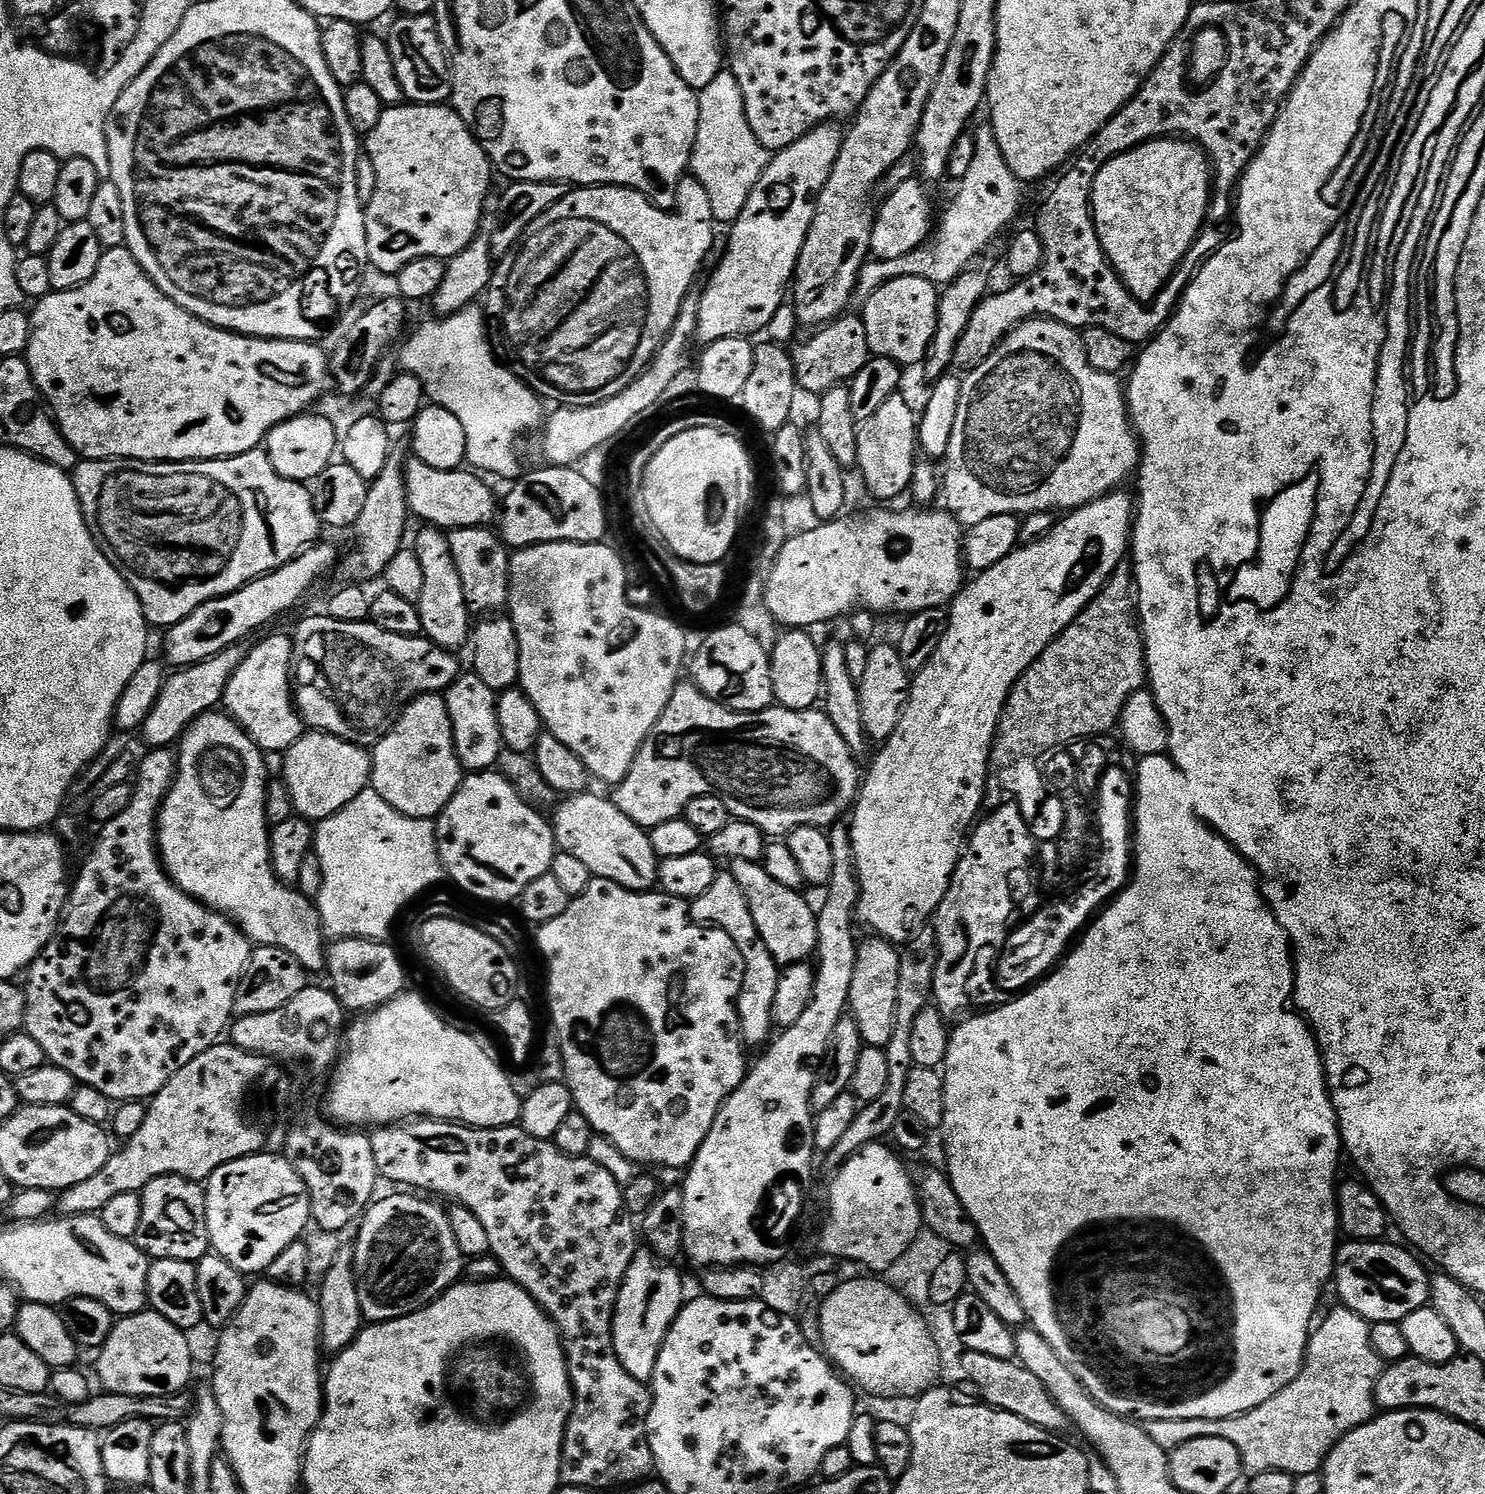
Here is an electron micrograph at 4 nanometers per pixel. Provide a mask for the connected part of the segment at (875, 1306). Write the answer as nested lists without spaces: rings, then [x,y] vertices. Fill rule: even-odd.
[[[883,1278],[868,1279],[872,1280],[846,1281],[845,1279],[843,1282],[840,1282],[837,1289],[824,1300],[820,1308],[821,1340],[824,1343],[824,1352],[826,1353],[827,1359],[831,1361],[857,1389],[860,1387],[862,1391],[869,1392],[870,1395],[877,1396],[880,1400],[915,1401],[917,1398],[923,1396],[925,1392],[929,1392],[937,1381],[941,1379],[938,1348],[935,1345],[934,1338],[931,1336],[931,1331],[928,1329],[928,1324],[924,1316],[921,1315],[920,1310],[915,1305],[911,1304],[898,1290],[892,1289]]]

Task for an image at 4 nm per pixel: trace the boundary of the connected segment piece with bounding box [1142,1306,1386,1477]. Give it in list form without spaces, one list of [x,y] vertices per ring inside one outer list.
[[[1336,1306],[1336,1309],[1334,1309],[1324,1321],[1322,1320],[1323,1319],[1315,1325],[1314,1331],[1309,1335],[1308,1352],[1304,1356],[1304,1365],[1298,1374],[1298,1378],[1294,1378],[1294,1382],[1290,1382],[1290,1386],[1286,1386],[1278,1394],[1274,1394],[1274,1398],[1262,1402],[1262,1406],[1254,1406],[1254,1410],[1243,1412],[1237,1416],[1231,1416],[1225,1420],[1183,1420],[1182,1418],[1165,1418],[1165,1420],[1159,1420],[1159,1422],[1146,1422],[1142,1425],[1144,1432],[1150,1434],[1150,1438],[1154,1438],[1154,1442],[1158,1442],[1158,1446],[1162,1446],[1162,1450],[1169,1454],[1178,1446],[1182,1446],[1194,1438],[1226,1438],[1226,1442],[1231,1442],[1231,1444],[1237,1448],[1240,1461],[1244,1467],[1244,1472],[1247,1473],[1249,1477],[1262,1474],[1266,1470],[1282,1470],[1286,1474],[1295,1477],[1301,1476],[1302,1474],[1320,1472],[1324,1467],[1324,1461],[1328,1459],[1328,1455],[1332,1453],[1336,1443],[1338,1443],[1346,1433],[1354,1431],[1355,1428],[1361,1428],[1362,1425],[1373,1419],[1374,1413],[1378,1408],[1376,1402],[1376,1383],[1378,1382],[1381,1372],[1383,1372],[1386,1367],[1385,1361],[1380,1359],[1380,1355],[1374,1350],[1374,1346],[1370,1342],[1370,1325],[1368,1321],[1362,1319],[1358,1314],[1354,1314],[1354,1310],[1350,1310],[1343,1306]]]

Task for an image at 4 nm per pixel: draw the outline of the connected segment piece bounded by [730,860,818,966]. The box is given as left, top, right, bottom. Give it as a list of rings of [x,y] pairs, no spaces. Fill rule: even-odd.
[[[733,860],[730,871],[734,878],[738,878],[738,886],[742,886],[746,894],[750,914],[754,914],[757,937],[766,942],[766,950],[774,954],[776,963],[787,966],[811,961],[818,942],[818,930],[816,912],[808,905],[807,898],[803,896],[805,893],[790,886],[782,886],[782,882],[774,882],[760,862]]]

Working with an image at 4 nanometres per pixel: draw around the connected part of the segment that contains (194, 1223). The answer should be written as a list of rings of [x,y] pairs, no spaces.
[[[163,1176],[154,1178],[144,1191],[142,1198],[142,1222],[138,1222],[138,1234],[134,1242],[152,1260],[190,1260],[197,1261],[209,1255],[208,1227],[206,1226],[205,1185],[195,1180],[187,1180],[181,1176]]]

